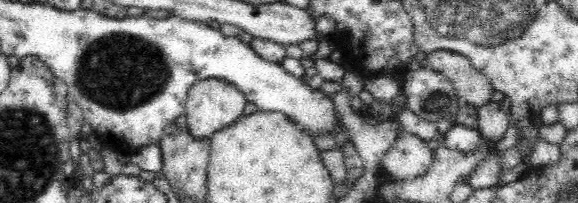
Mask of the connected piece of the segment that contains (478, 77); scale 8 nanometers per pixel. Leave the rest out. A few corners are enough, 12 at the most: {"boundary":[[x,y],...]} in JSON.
{"boundary":[[454,51],[426,54],[428,67],[448,77],[457,98],[479,108],[494,92],[487,76]]}

